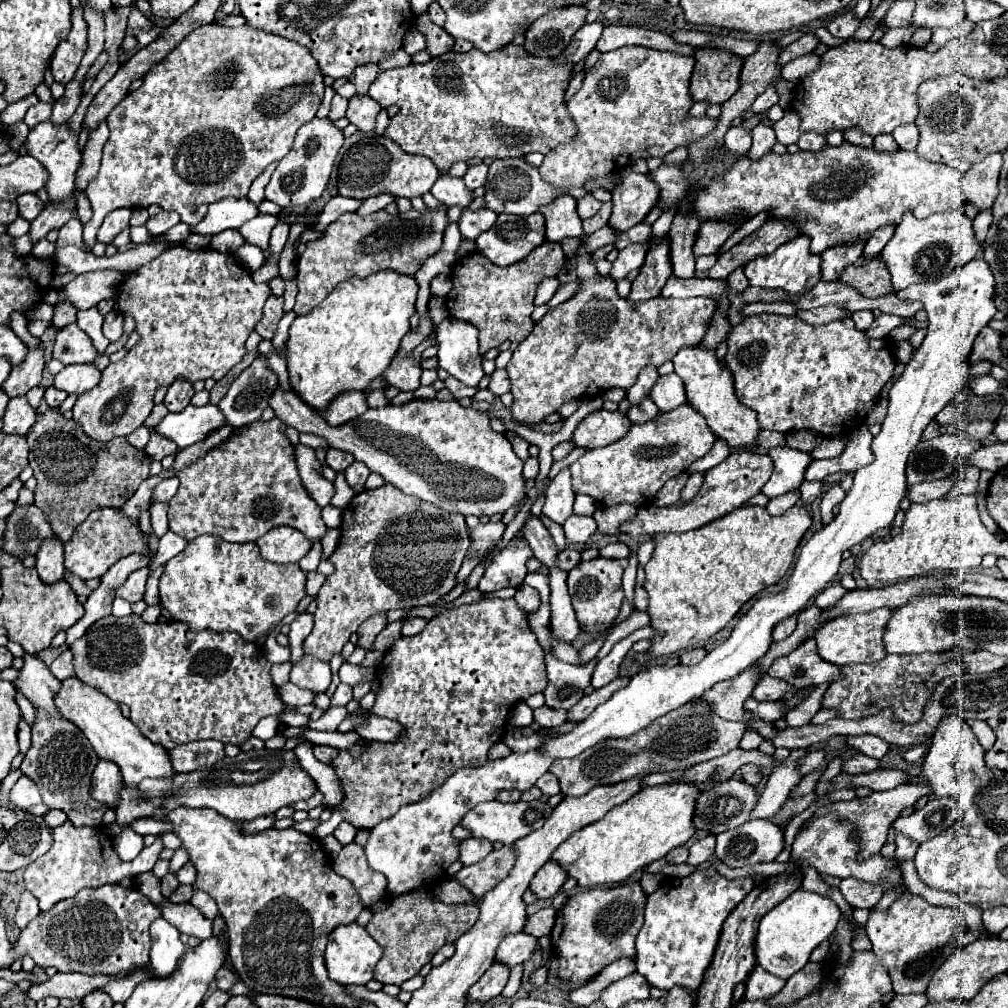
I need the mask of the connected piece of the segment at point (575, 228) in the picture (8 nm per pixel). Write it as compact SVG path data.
M561 194L553 200L553 204L539 208L539 212L547 220L545 236L549 242L559 242L567 236L577 236L577 238L583 236L581 218L575 212L575 204L577 204L577 200L573 196Z

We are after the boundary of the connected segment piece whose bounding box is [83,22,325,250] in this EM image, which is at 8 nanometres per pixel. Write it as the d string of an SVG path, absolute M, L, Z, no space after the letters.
M211 22L207 26L197 28L195 32L191 32L169 56L167 60L155 64L145 76L143 76L143 86L137 88L135 92L127 94L117 108L107 116L107 126L111 130L111 136L103 148L103 160L101 160L101 168L99 174L95 176L95 180L91 180L91 184L87 186L85 194L91 202L91 210L93 216L91 220L85 224L83 230L83 240L87 244L87 250L93 248L95 240L97 240L97 228L101 226L103 218L107 216L107 212L115 210L115 208L147 208L151 204L159 204L163 210L175 210L181 216L181 222L195 226L199 224L199 220L203 220L203 216L207 214L209 204L213 204L215 200L221 198L245 198L249 192L251 182L271 164L271 162L279 162L293 144L293 138L299 130L301 124L309 122L321 100L323 100L323 72L319 72L319 66L315 64L315 58L311 56L311 52L307 52L307 48L303 48L301 44L295 44L291 40L285 40L281 36L269 34L269 32L261 32L261 28L251 28L251 26L241 26L241 28L229 28L217 22Z

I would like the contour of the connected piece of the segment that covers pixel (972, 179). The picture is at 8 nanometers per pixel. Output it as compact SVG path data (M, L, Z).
M991 154L981 162L973 164L969 172L963 176L961 188L969 202L973 202L979 210L985 210L993 204L997 196L997 178L1001 170L1001 154Z

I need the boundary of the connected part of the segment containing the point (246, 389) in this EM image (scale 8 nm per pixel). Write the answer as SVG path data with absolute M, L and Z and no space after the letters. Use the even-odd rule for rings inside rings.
M263 354L239 378L231 384L229 392L219 402L221 412L227 418L227 424L233 428L251 424L261 418L261 412L269 406L269 396L279 386L277 374L269 368Z

